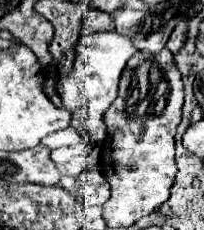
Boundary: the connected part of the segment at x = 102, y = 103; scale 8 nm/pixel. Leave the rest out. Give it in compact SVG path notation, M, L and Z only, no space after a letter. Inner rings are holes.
M117 30L83 34L79 38L79 42L75 44L73 76L79 78L81 94L85 94L85 98L87 98L87 116L85 116L85 120L81 124L83 124L85 132L87 132L87 136L93 142L103 142L105 136L107 136L105 134L105 124L103 124L103 114L105 114L105 108L115 100L121 72L123 72L127 60L135 52L137 52L137 48L131 44L131 40L127 40L127 36L123 36Z

